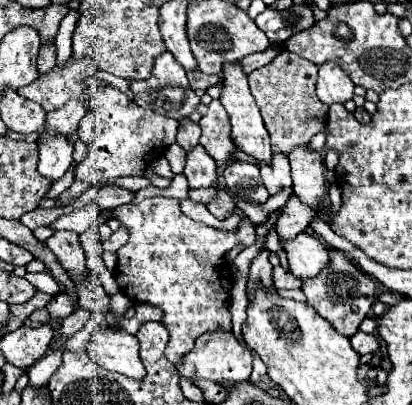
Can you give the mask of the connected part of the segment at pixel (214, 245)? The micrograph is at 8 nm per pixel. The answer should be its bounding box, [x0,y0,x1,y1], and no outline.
[114,196,254,364]

